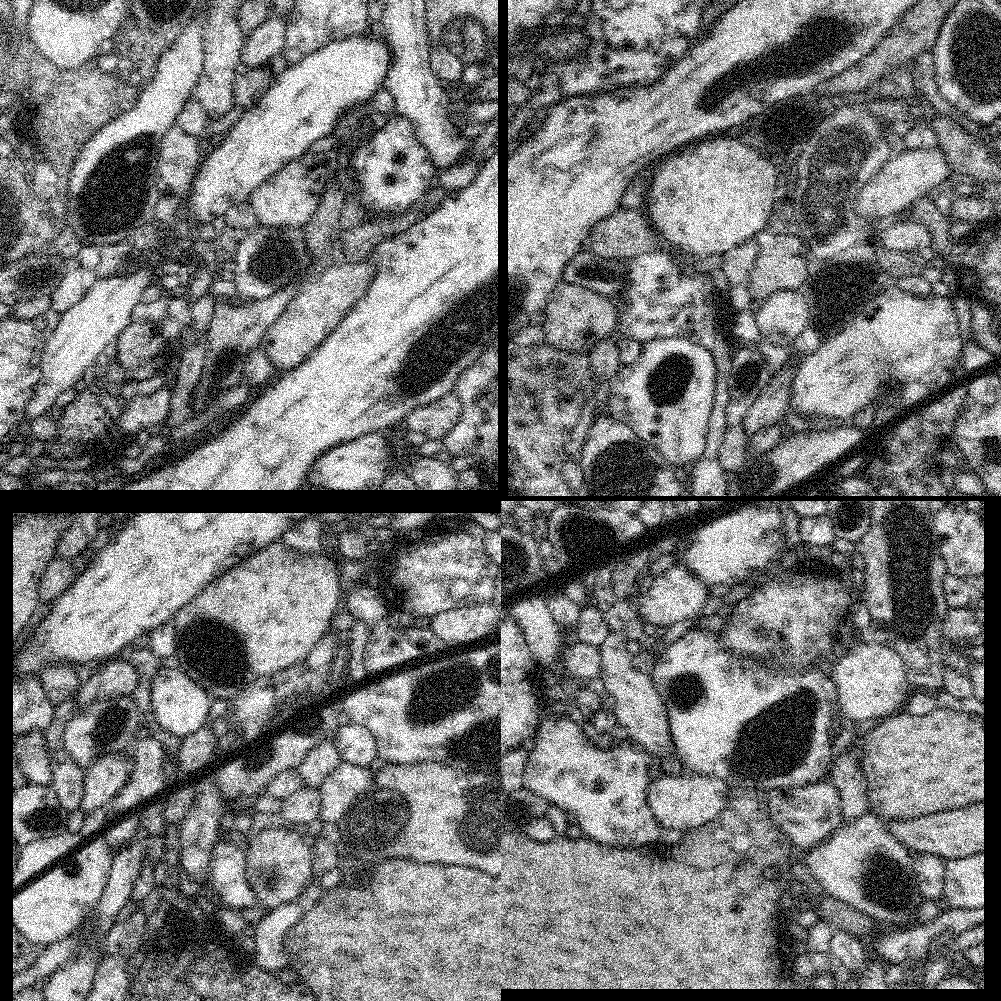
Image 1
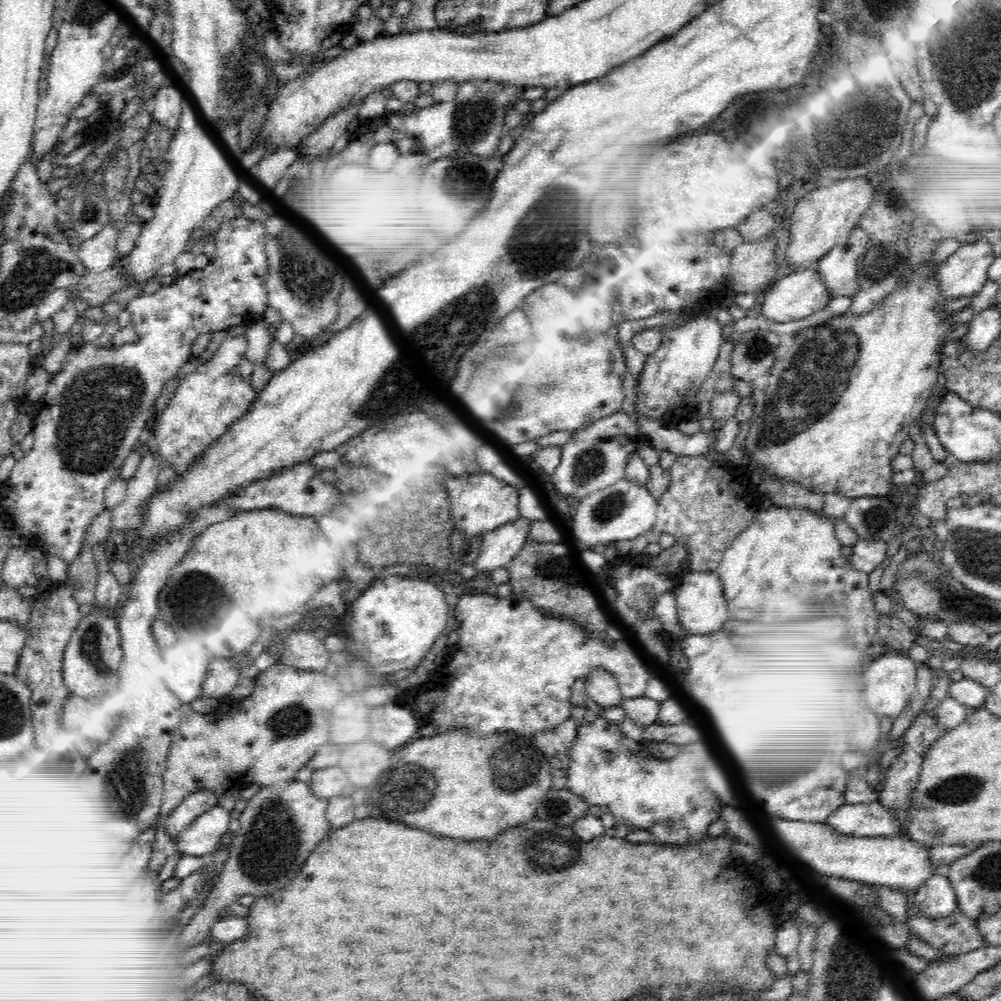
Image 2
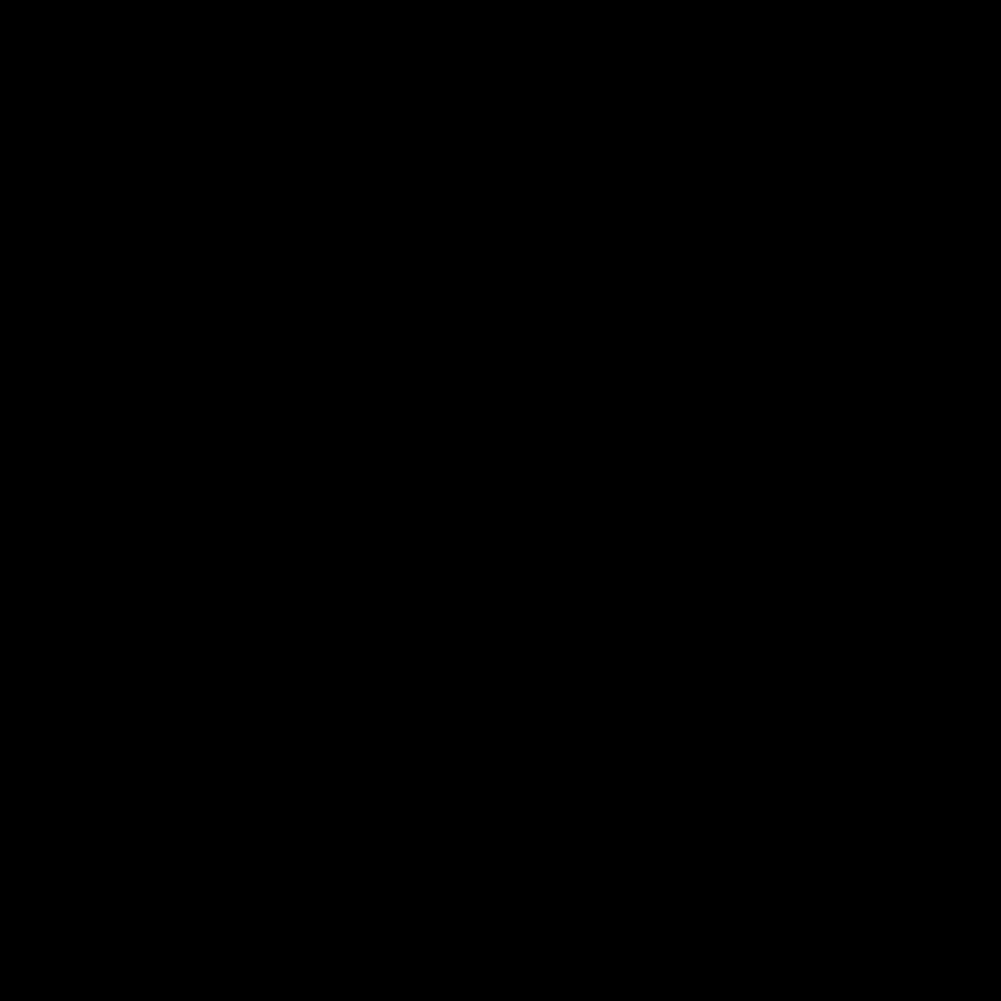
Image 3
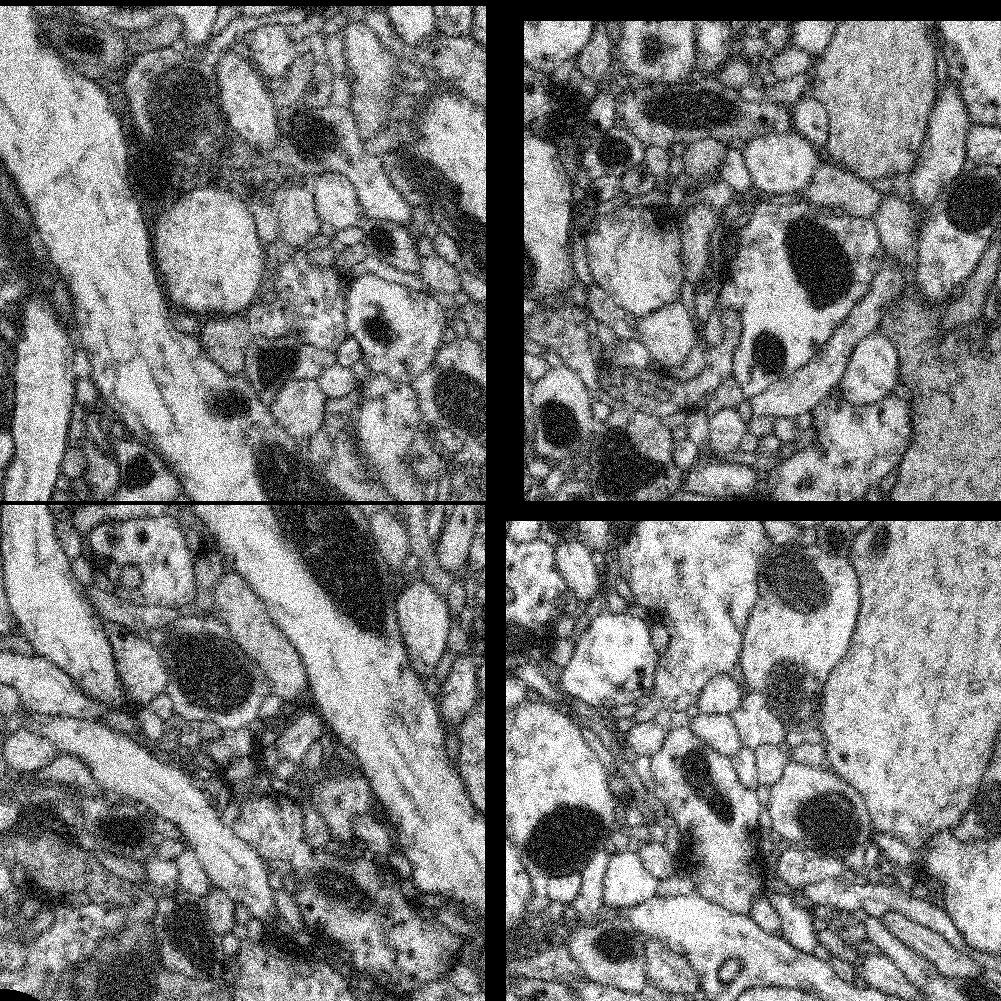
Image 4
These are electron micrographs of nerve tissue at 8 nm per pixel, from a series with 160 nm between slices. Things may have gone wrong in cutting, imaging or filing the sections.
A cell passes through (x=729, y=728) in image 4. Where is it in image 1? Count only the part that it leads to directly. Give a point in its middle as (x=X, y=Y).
(x=321, y=762)

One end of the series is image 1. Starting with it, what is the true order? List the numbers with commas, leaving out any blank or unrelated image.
1, 4, 2

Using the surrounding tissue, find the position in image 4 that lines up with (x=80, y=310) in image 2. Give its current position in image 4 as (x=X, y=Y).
(x=231, y=894)

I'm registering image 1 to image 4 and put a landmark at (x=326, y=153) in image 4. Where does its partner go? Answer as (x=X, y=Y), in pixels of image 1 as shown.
(x=836, y=292)

